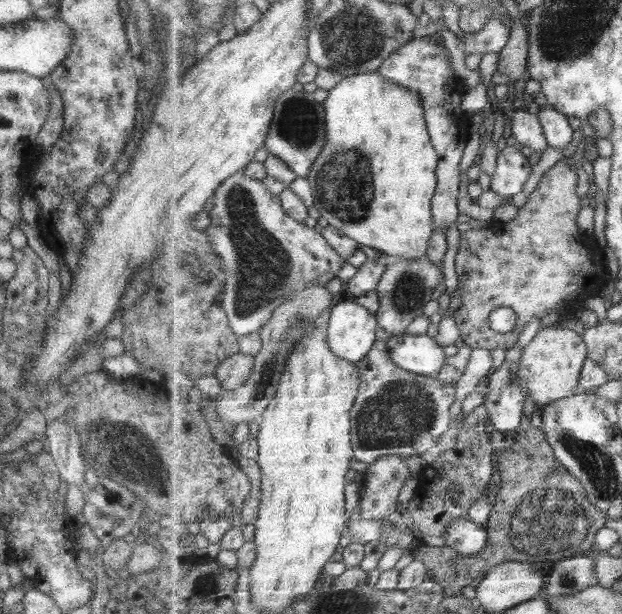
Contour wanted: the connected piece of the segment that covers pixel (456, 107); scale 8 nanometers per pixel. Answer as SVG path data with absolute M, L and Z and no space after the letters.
M429 36L411 39L405 46L394 52L383 61L378 73L390 78L401 86L417 91L424 100L428 129L432 136L433 146L440 155L438 169L438 187L432 200L433 222L435 230L447 230L456 224L461 216L457 208L461 182L461 160L467 146L467 136L470 124L466 112L463 110L463 95L469 87L455 75L447 48L440 46Z

